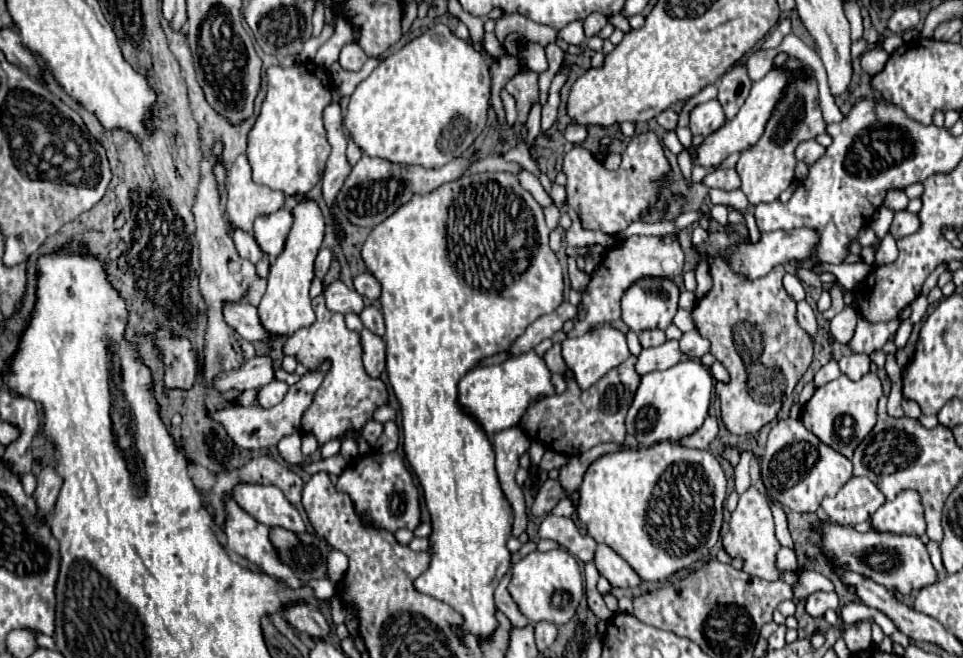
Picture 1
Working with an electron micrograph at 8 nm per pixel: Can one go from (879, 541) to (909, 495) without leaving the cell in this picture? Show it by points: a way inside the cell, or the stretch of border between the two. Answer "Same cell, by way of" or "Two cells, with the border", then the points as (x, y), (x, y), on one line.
Two cells, with the border (873, 528), (877, 529), (878, 531), (896, 533), (896, 535), (906, 534), (920, 536)

